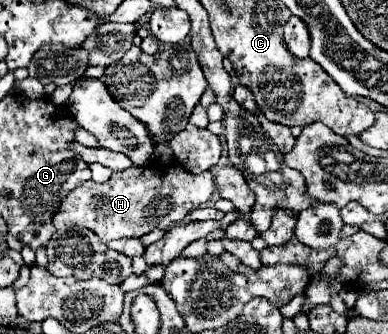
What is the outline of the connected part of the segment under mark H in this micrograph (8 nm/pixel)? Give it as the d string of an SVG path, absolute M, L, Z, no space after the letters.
M166 163L160 165L160 169L152 167L152 165L144 165L144 167L130 167L128 171L114 171L110 175L110 179L106 183L94 183L94 181L86 181L84 185L72 189L66 199L62 201L58 213L54 215L54 225L56 229L62 227L86 227L90 231L94 231L104 243L110 243L112 239L124 239L124 237L140 237L152 229L170 229L172 225L180 223L192 209L200 207L202 203L206 203L212 193L216 189L216 181L214 181L214 173L202 171L202 173L190 173L186 169L182 169L180 165L174 163Z

